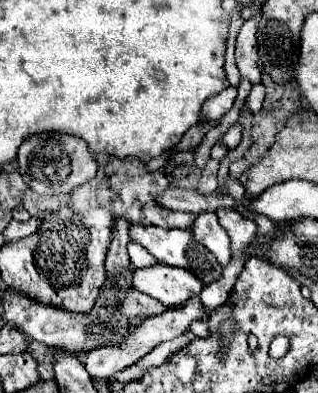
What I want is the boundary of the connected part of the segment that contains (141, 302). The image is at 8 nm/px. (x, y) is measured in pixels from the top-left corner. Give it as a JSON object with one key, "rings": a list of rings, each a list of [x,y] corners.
{"rings":[[[134,289],[126,291],[126,297],[124,297],[122,305],[118,305],[118,309],[124,317],[130,317],[130,319],[134,319],[138,315],[140,317],[154,317],[154,315],[166,311],[164,305],[160,305],[156,299],[152,299],[148,295],[142,295]]]}

